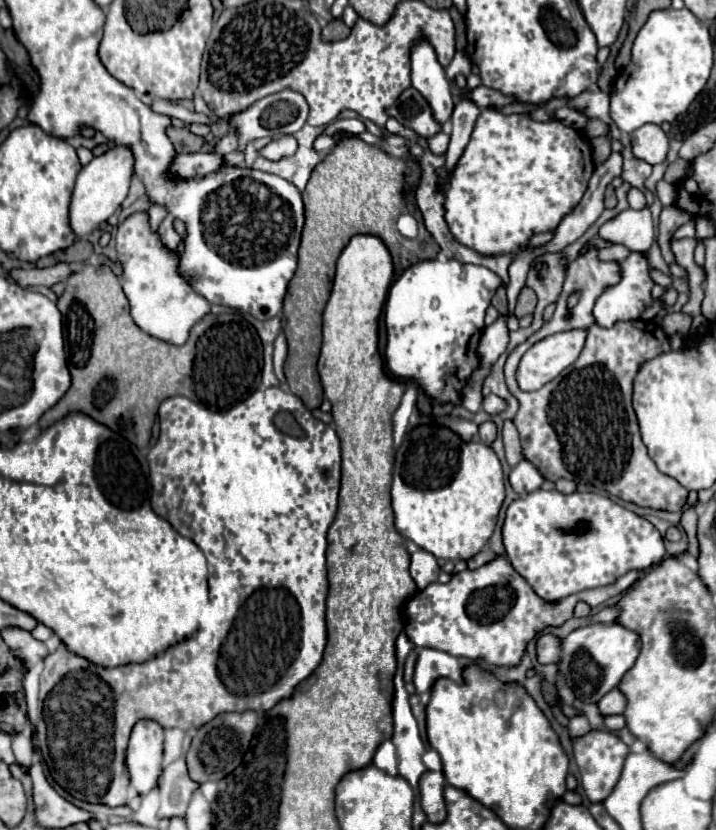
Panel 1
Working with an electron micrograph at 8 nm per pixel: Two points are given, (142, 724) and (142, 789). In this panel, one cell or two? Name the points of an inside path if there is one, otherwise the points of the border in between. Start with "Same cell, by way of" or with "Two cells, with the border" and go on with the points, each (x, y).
Same cell, by way of (142, 757)

